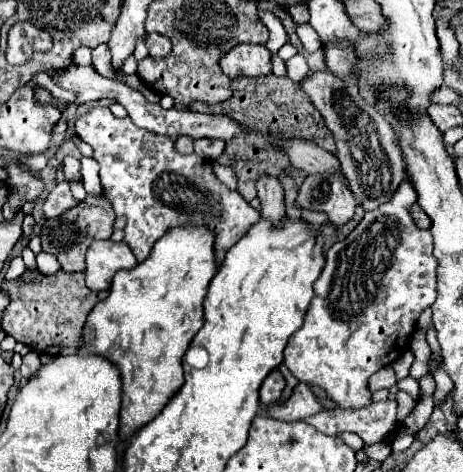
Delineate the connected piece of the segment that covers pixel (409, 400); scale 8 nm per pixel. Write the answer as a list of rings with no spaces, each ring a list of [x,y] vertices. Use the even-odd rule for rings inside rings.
[[[399,391],[399,393],[397,393],[397,403],[399,403],[399,413],[397,413],[397,417],[403,421],[403,419],[415,409],[415,399],[413,399],[409,393]]]

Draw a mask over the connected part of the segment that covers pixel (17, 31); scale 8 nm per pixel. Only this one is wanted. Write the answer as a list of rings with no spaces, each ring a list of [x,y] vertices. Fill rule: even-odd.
[[[15,23],[9,31],[7,61],[11,65],[25,65],[31,61],[31,55],[37,49],[49,49],[51,37],[47,31],[37,29],[33,23]]]

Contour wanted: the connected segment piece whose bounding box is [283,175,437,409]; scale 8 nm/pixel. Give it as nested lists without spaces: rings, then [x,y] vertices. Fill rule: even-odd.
[[[405,175],[403,183],[399,185],[399,189],[395,191],[395,195],[393,195],[387,203],[383,203],[383,205],[377,207],[375,211],[365,213],[365,217],[361,219],[361,223],[359,223],[343,241],[335,243],[335,245],[325,253],[325,259],[327,259],[327,261],[325,261],[325,267],[323,267],[319,279],[317,279],[315,285],[313,285],[315,297],[313,297],[313,301],[311,301],[311,305],[309,305],[309,311],[307,311],[307,315],[305,315],[303,327],[291,335],[291,339],[289,339],[287,347],[285,347],[283,365],[285,365],[299,381],[307,381],[307,383],[311,383],[311,385],[317,385],[317,387],[325,389],[325,391],[329,393],[329,397],[331,397],[333,401],[339,403],[339,407],[357,407],[357,409],[359,409],[359,407],[365,407],[365,405],[371,403],[371,393],[369,393],[369,389],[367,389],[367,379],[369,379],[375,371],[379,371],[381,367],[391,365],[393,361],[397,361],[397,359],[409,349],[409,341],[411,341],[411,337],[413,337],[413,333],[415,333],[415,329],[417,329],[417,319],[419,319],[419,315],[421,315],[427,307],[431,307],[433,301],[437,299],[437,261],[435,261],[435,257],[433,257],[433,253],[431,253],[431,251],[433,251],[433,239],[431,239],[431,233],[429,233],[429,231],[423,231],[423,229],[419,229],[419,227],[413,223],[413,219],[411,219],[411,205],[415,205],[415,203],[417,203],[415,187],[413,187],[409,175]]]

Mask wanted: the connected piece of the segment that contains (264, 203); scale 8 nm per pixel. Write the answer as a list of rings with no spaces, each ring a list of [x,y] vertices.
[[[261,175],[255,187],[261,201],[261,215],[271,219],[273,223],[279,223],[279,219],[285,215],[285,197],[281,183],[277,179],[271,179],[271,175]]]

